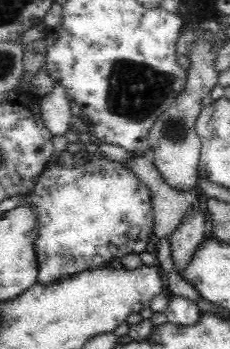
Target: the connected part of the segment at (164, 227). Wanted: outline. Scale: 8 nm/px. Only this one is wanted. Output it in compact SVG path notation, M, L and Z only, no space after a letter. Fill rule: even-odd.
M150 154L134 155L132 162L125 163L148 188L153 206L155 240L170 239L180 223L193 209L194 200L186 193L179 193L168 185L155 168Z

